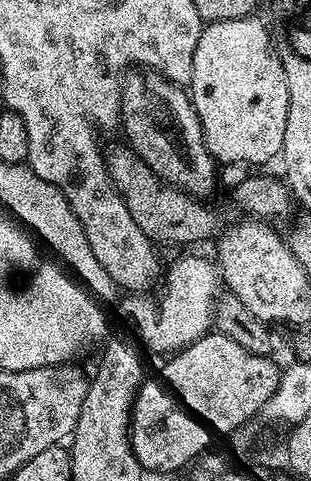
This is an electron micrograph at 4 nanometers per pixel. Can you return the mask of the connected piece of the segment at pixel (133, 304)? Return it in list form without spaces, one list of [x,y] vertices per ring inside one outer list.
[[[180,257],[169,269],[167,266],[159,289],[160,298],[157,301],[148,293],[125,296],[128,298],[121,303],[120,313],[128,317],[129,323],[136,328],[135,336],[149,354],[171,355],[179,353],[213,328],[216,303],[222,293],[222,278],[215,260]]]

